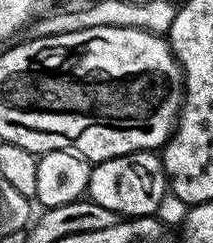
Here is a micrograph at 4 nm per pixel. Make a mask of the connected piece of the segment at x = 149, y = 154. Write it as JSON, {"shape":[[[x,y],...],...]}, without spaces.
{"shape":[[[141,150],[125,156],[116,156],[115,159],[96,162],[90,168],[86,189],[91,201],[129,219],[154,216],[159,201],[166,192],[168,192],[168,181],[165,168],[160,156],[150,150]]]}

